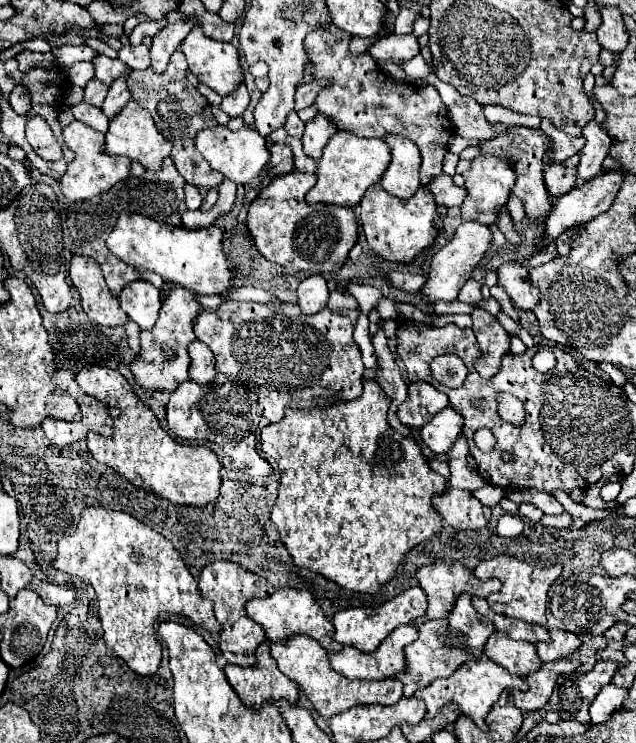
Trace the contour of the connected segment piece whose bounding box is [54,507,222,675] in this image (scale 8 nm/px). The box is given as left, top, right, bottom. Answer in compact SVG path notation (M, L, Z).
M86 507L80 513L76 531L60 539L54 567L70 569L72 577L82 577L92 583L93 590L86 590L82 595L94 593L94 607L99 609L100 605L98 613L104 641L138 675L154 675L160 667L162 645L154 635L158 617L166 613L178 615L178 609L194 609L196 625L208 631L222 631L214 617L212 601L200 595L198 581L188 571L176 547L128 513L106 507Z

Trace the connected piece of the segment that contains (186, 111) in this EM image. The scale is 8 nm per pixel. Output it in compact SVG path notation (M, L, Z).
M172 55L170 57L170 65L168 69L158 75L152 69L148 71L132 71L130 77L126 79L132 101L136 101L138 105L142 105L144 109L150 111L158 131L168 137L168 141L172 143L172 153L170 157L174 159L174 165L178 169L178 173L186 179L186 183L192 183L200 189L218 189L218 185L224 181L224 177L214 171L206 159L202 159L202 155L198 153L198 149L194 147L194 139L202 129L210 129L216 127L218 121L214 119L214 115L208 111L210 105L206 101L204 95L194 95L190 93L190 89L194 89L188 81L186 81L186 59L184 55Z

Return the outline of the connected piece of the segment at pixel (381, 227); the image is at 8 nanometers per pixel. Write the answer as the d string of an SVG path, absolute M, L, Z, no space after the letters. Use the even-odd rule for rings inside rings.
M376 183L366 191L366 195L360 203L360 223L362 223L364 235L366 235L368 247L370 247L370 251L374 251L374 255L378 255L390 263L410 265L410 263L414 263L416 255L432 249L436 243L436 237L438 237L436 219L438 219L438 211L436 211L434 197L428 189L422 189L422 187L416 191L414 197L398 199L398 197L392 197L390 193L386 193Z

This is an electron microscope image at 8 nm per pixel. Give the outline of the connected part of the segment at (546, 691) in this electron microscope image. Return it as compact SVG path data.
M560 659L560 661L552 661L548 665L542 665L538 673L530 673L526 677L528 681L528 691L520 693L520 691L512 691L512 705L518 707L522 713L534 713L538 709L542 709L556 685L556 679L564 673L572 673L578 669L578 661L570 661L570 659Z

